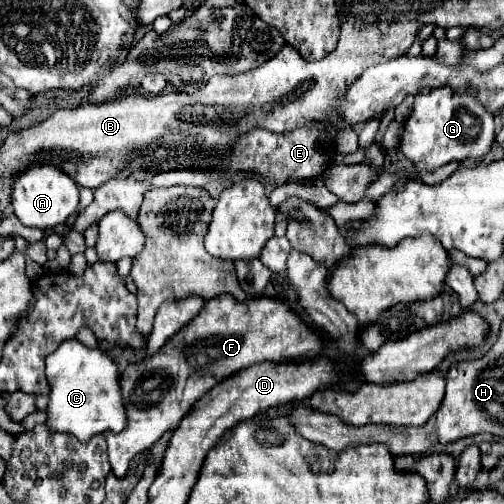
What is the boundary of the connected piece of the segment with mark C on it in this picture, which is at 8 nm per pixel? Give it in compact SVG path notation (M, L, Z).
M64 341L52 355L46 357L46 375L50 383L48 427L58 433L70 433L78 441L88 443L92 435L112 431L120 433L128 419L120 391L120 371L112 357L98 347L90 349L80 341Z

